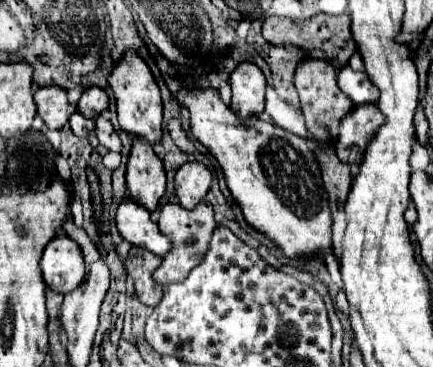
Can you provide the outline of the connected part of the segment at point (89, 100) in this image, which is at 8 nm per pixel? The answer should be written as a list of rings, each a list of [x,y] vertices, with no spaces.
[[[91,86],[83,92],[81,100],[79,100],[79,112],[85,116],[85,118],[97,118],[103,110],[107,110],[109,106],[109,98],[107,98],[107,92],[103,88],[97,88],[97,86]]]

